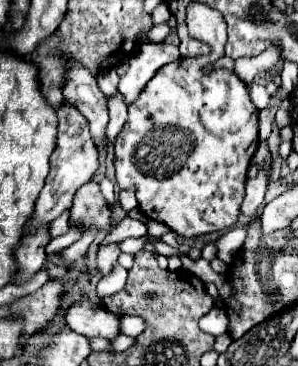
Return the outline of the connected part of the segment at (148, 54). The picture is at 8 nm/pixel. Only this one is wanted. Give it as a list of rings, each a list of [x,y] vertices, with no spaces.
[[[146,43],[136,49],[136,55],[130,57],[130,69],[120,79],[118,91],[126,105],[132,105],[146,83],[156,75],[156,71],[172,61],[180,59],[180,51],[176,45],[168,43]]]

